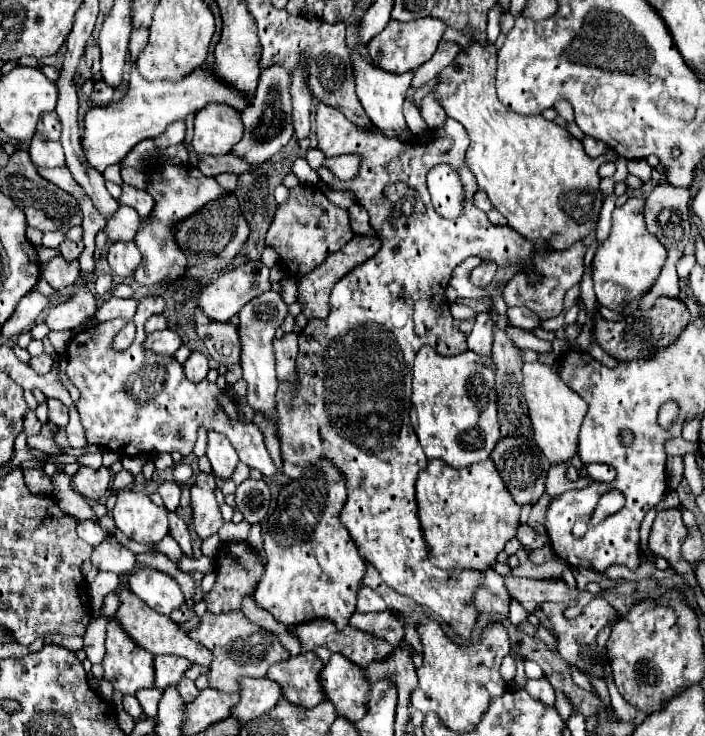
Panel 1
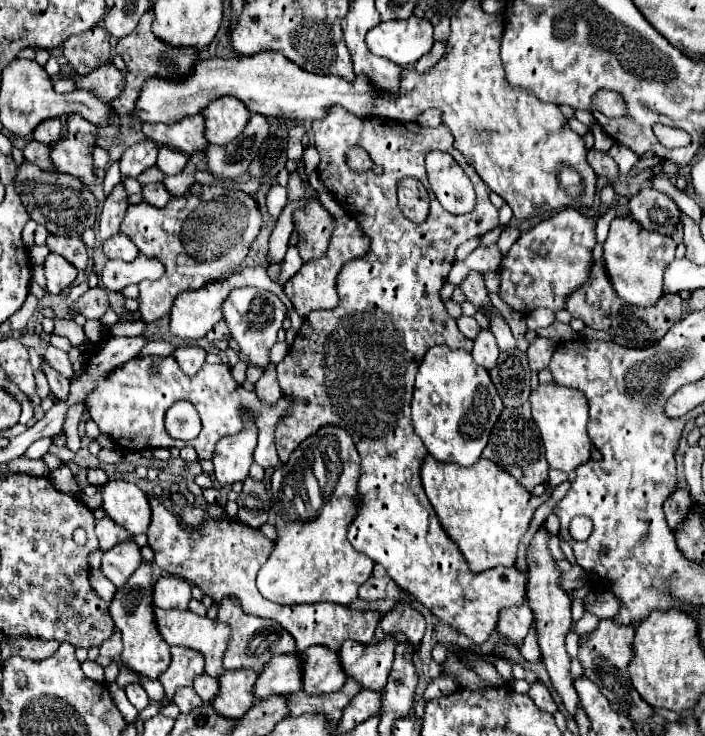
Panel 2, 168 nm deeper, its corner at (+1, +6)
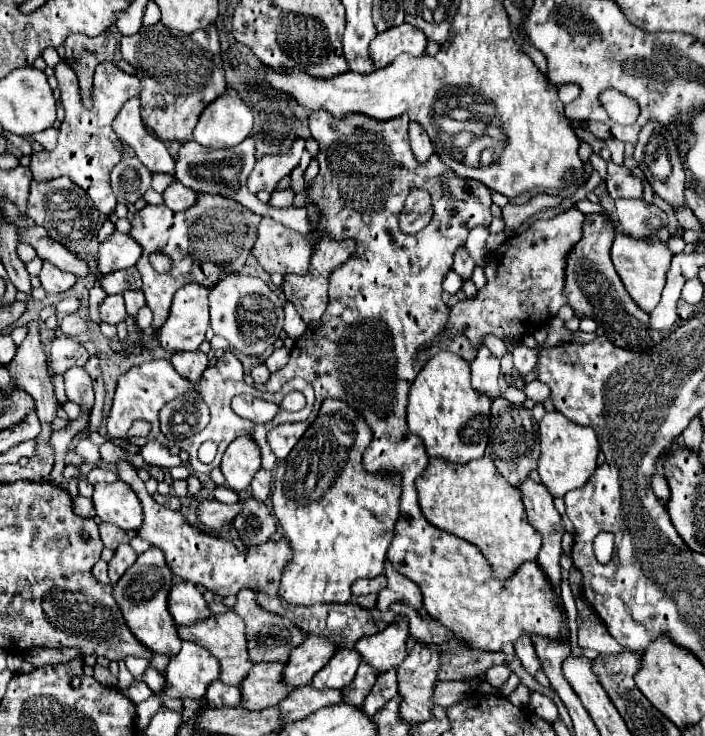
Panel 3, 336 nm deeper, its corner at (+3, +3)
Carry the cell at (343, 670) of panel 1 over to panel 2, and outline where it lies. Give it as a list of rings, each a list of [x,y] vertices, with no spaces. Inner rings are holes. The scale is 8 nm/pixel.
[[[386,638],[376,644],[360,644],[346,640],[338,650],[340,666],[348,678],[356,678],[362,690],[384,690],[392,670],[396,638]]]

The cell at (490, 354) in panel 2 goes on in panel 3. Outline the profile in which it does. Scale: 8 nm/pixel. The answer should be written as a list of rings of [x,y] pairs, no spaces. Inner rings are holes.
[[[482,347],[476,359],[470,363],[472,369],[472,387],[480,393],[490,395],[492,399],[500,397],[500,359],[490,353],[488,347]]]

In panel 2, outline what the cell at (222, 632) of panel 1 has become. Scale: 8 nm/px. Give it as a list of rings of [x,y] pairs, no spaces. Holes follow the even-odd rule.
[[[224,598],[218,606],[216,622],[224,622],[232,628],[232,638],[228,640],[228,652],[224,652],[224,668],[236,670],[236,668],[252,668],[256,672],[262,670],[262,666],[276,654],[294,654],[296,644],[292,636],[278,624],[266,618],[250,616],[242,612],[242,606],[234,598]]]

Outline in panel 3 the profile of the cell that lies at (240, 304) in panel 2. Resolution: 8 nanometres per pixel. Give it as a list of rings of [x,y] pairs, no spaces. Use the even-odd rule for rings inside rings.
[[[226,275],[210,287],[210,321],[216,335],[224,337],[230,347],[244,355],[260,355],[280,337],[284,323],[284,303],[280,297],[260,279],[250,275]]]

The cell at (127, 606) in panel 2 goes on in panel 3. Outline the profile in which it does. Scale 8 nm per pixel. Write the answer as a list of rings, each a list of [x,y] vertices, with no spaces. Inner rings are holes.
[[[152,545],[146,553],[138,555],[134,565],[114,585],[114,599],[120,605],[130,631],[152,653],[162,653],[168,657],[174,657],[182,645],[182,641],[176,633],[178,627],[174,625],[170,611],[166,609],[166,597],[172,589],[172,579],[174,579],[174,573],[172,573],[172,569],[168,569],[162,549]]]

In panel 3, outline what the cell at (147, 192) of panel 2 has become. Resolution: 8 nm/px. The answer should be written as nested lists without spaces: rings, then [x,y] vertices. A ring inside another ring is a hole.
[[[176,181],[164,191],[164,203],[172,211],[186,211],[194,205],[194,201],[196,201],[196,193],[192,189],[186,189],[180,181]]]

